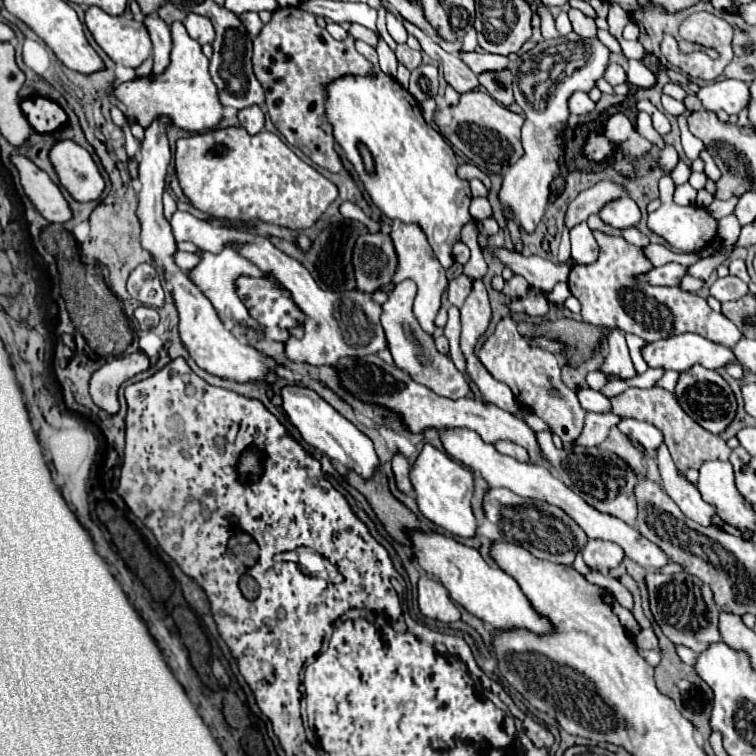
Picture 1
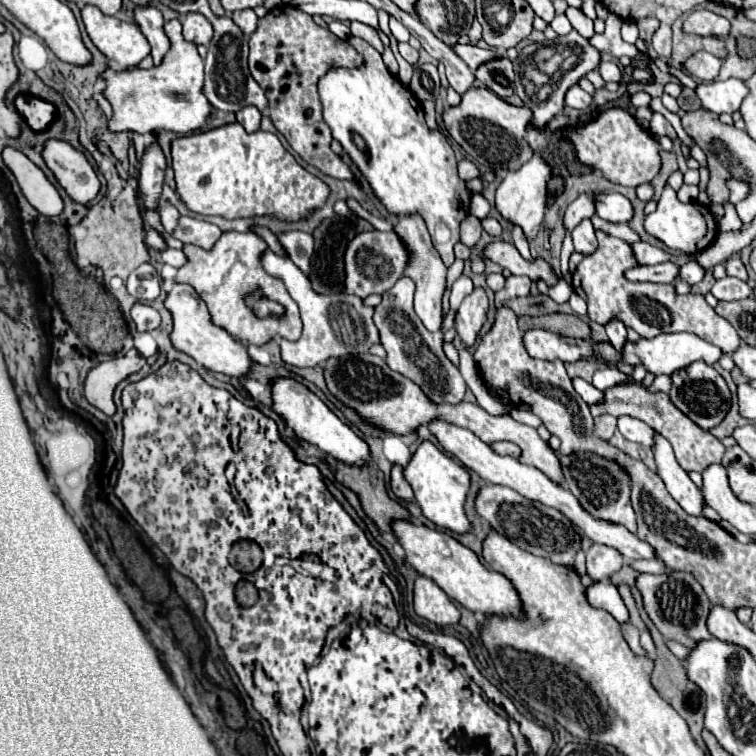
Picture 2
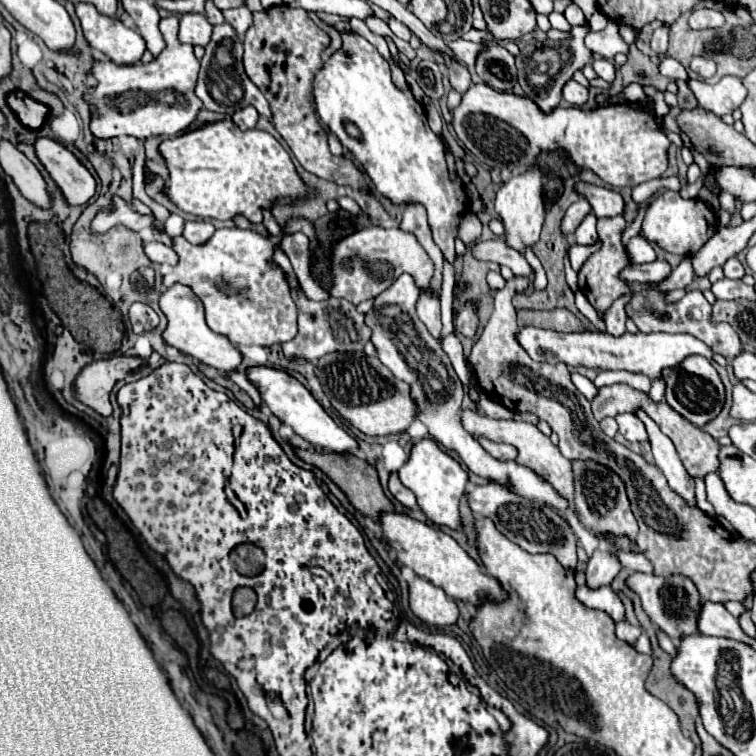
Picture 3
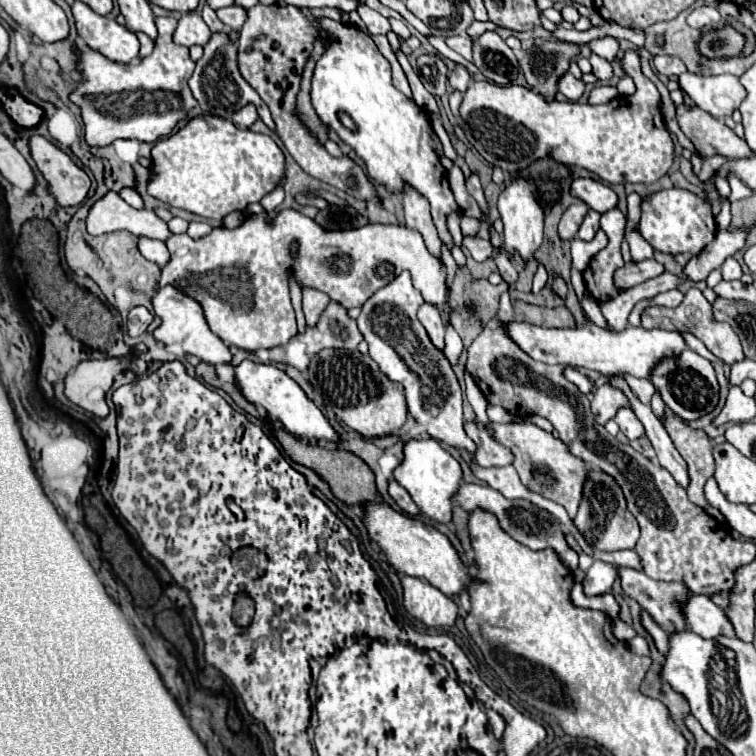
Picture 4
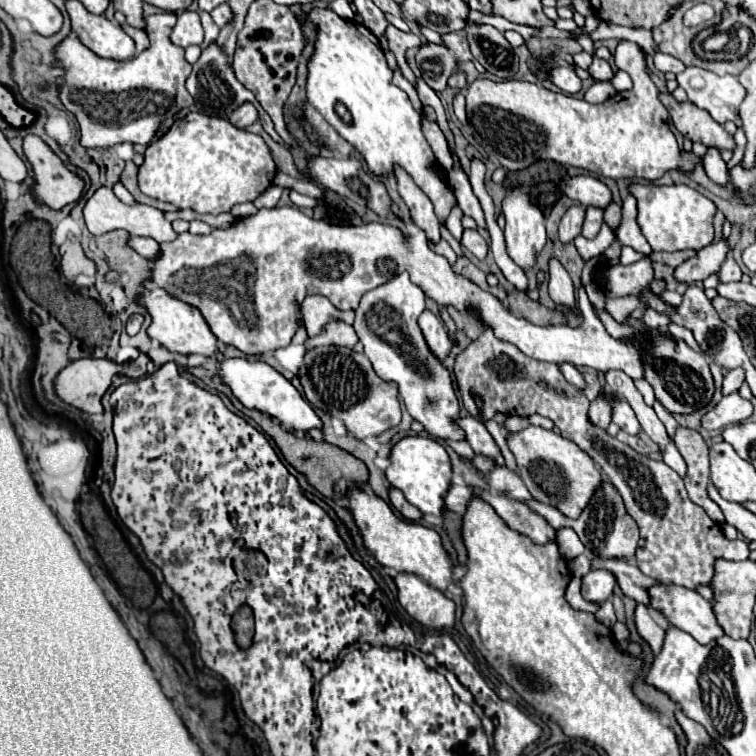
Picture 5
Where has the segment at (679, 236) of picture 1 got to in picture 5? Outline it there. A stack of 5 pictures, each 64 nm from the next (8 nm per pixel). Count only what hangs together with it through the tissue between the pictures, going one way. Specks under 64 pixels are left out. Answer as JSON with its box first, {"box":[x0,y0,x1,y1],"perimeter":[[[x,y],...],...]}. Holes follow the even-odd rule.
{"box":[630,186,716,252],"perimeter":[[[632,186],[630,192],[638,200],[638,224],[646,226],[646,240],[652,250],[678,252],[678,250],[700,250],[714,238],[712,216],[716,206],[712,200],[688,186]]]}

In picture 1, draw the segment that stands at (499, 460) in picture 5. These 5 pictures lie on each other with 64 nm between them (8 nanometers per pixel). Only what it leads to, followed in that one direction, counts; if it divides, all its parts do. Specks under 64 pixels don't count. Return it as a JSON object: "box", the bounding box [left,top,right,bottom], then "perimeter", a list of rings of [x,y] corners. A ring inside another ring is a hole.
{"box":[494,442,528,462],"perimeter":[[[496,442],[494,448],[500,452],[500,454],[506,454],[506,456],[512,456],[520,462],[528,462],[528,452],[526,448],[518,446],[518,444],[512,444],[512,442]]]}

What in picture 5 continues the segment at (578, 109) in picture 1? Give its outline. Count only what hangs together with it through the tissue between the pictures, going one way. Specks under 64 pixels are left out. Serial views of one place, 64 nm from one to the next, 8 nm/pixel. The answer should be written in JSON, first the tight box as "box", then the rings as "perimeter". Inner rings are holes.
{"box":[550,66,582,94],"perimeter":[[[556,66],[556,68],[552,68],[550,78],[552,78],[554,86],[558,86],[558,90],[562,90],[564,94],[578,94],[582,88],[582,80],[576,76],[576,72],[572,68]]]}

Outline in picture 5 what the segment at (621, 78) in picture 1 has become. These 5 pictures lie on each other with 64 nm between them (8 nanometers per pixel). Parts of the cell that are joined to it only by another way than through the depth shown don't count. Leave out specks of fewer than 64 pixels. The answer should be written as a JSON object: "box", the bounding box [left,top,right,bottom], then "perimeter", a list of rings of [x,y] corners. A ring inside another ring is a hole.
{"box":[588,58,614,82],"perimeter":[[[594,58],[594,62],[592,62],[592,66],[590,66],[588,72],[590,72],[590,76],[592,76],[594,80],[598,80],[598,82],[612,80],[612,76],[614,76],[610,64],[608,64],[606,60],[600,60],[600,58]]]}

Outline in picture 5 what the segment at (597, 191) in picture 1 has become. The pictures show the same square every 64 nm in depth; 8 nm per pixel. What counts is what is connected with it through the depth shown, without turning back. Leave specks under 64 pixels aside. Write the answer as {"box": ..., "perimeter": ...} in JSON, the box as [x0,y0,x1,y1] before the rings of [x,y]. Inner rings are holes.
{"box":[560,206,586,244],"perimeter":[[[572,206],[566,210],[566,214],[560,220],[560,242],[564,244],[572,242],[580,234],[580,228],[584,224],[584,214],[586,214],[584,206]]]}

